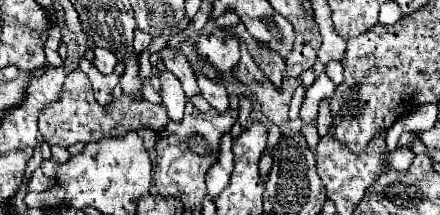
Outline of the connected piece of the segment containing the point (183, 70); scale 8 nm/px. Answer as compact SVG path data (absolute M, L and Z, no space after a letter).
M164 48L160 54L162 54L162 62L164 62L166 70L170 70L182 82L182 88L184 88L186 96L190 98L194 94L200 94L198 86L196 86L196 74L194 74L188 58L182 54L182 50Z

